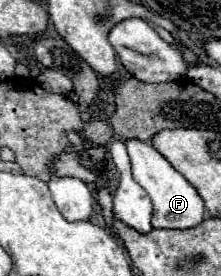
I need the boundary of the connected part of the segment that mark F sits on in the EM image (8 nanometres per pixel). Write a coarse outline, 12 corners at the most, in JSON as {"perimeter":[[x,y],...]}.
{"perimeter":[[126,140],[154,228],[204,220],[196,188],[152,146]]}

